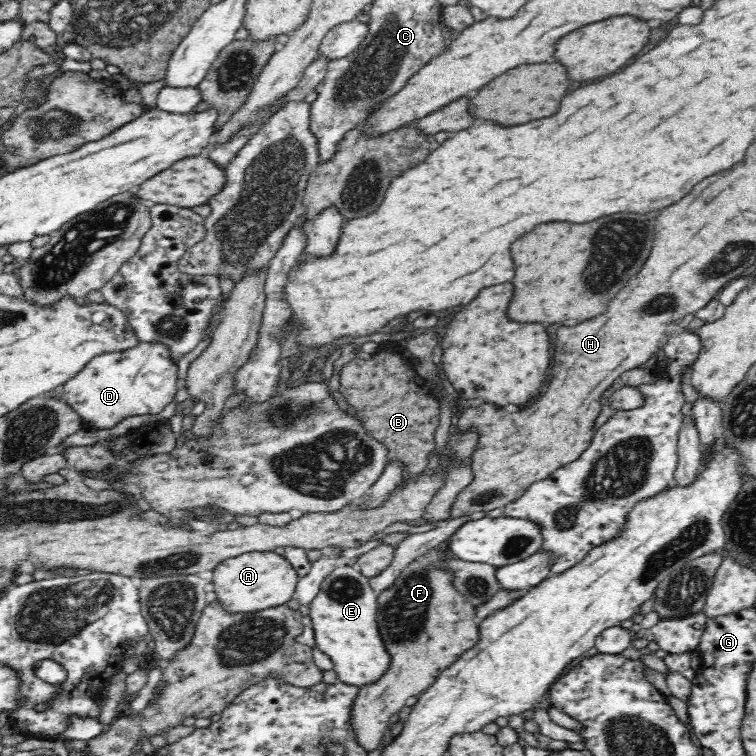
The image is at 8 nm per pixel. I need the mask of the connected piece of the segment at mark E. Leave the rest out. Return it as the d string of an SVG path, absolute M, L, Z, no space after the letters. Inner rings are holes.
M346 562L334 568L334 572L322 582L318 596L310 604L309 615L316 638L315 647L330 657L340 682L359 689L378 682L390 668L391 656L383 642L377 621L377 595L378 592L370 586L369 578L364 576L354 563Z

